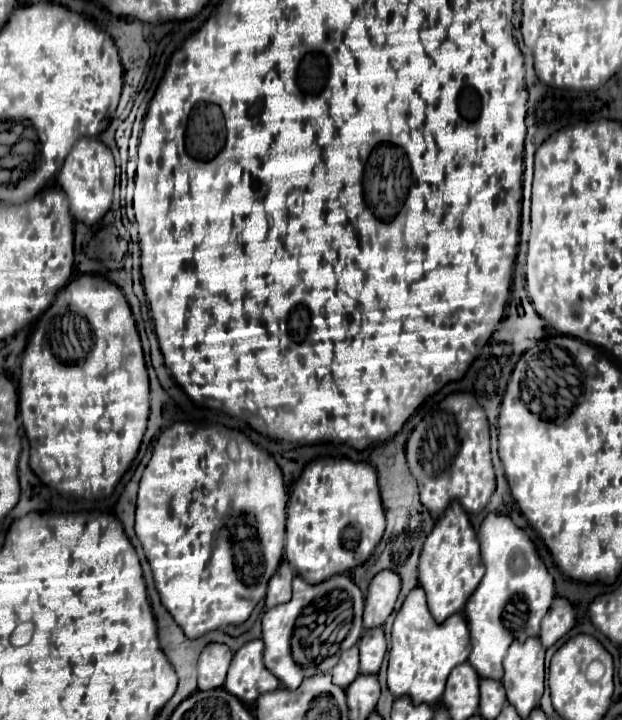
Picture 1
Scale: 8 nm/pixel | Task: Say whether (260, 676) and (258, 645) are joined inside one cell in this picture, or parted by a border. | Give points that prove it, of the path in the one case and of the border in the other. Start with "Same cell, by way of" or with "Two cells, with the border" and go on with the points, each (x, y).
Same cell, by way of (258, 661)

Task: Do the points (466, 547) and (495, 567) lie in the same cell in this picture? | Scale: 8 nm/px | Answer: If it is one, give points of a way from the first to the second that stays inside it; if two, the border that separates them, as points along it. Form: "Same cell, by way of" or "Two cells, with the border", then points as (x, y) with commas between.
Two cells, with the border (463, 613), (468, 598), (474, 593), (478, 584), (480, 584), (480, 580), (484, 577), (485, 572), (481, 561), (477, 532)

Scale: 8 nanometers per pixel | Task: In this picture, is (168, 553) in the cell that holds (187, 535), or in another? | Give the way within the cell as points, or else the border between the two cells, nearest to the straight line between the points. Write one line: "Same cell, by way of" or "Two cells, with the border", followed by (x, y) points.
Same cell, by way of (171, 552)

